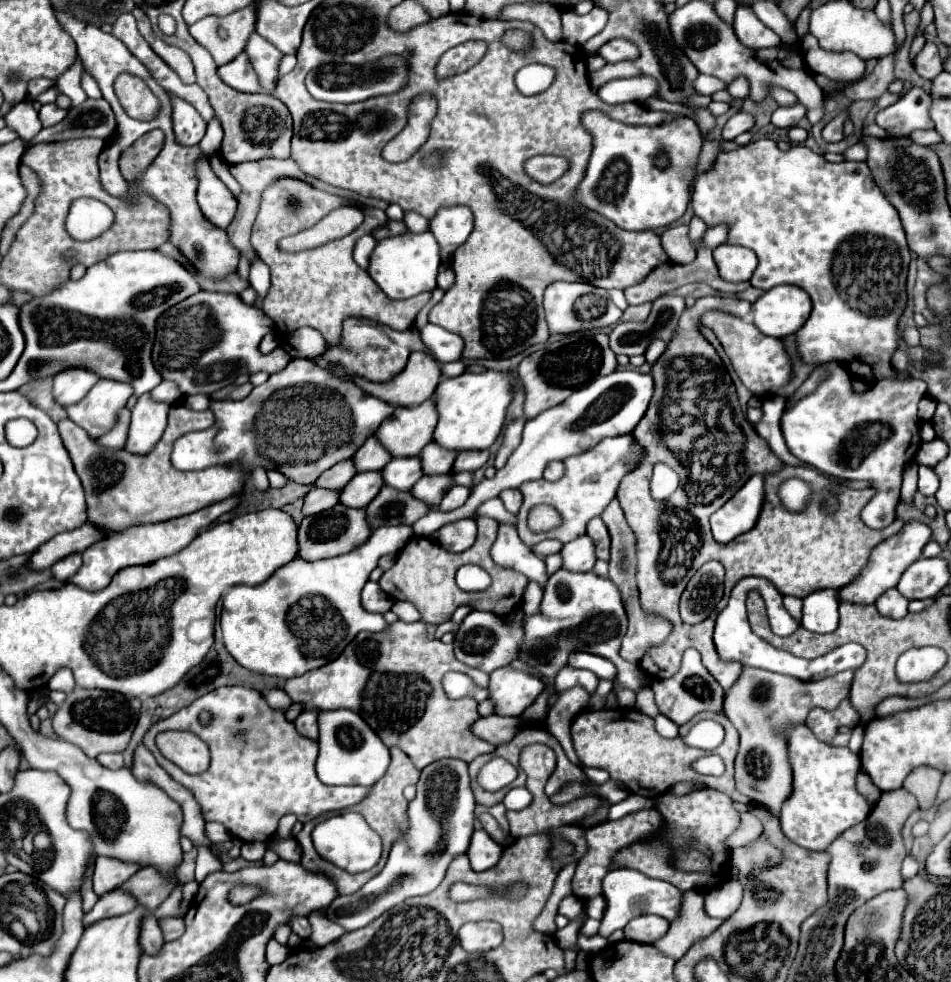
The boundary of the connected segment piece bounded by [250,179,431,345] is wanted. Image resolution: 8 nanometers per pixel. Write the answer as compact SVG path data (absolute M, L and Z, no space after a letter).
M282 179L280 183L274 183L272 187L268 187L264 191L260 213L256 217L256 223L252 229L252 241L250 241L254 251L258 253L258 257L270 267L270 273L272 273L272 285L264 299L262 311L274 323L284 325L288 331L296 331L306 325L318 329L328 345L338 343L338 337L342 333L342 321L346 317L368 317L376 323L388 325L392 329L406 331L408 327L414 325L418 311L431 298L430 292L423 292L412 299L392 301L374 283L374 279L368 275L368 271L364 271L356 265L356 261L352 257L356 239L360 239L364 233L372 233L386 221L386 213L382 213L378 209L366 209L364 223L344 239L326 243L326 245L306 251L306 253L282 253L278 249L278 241L282 237L310 229L322 217L326 217L330 211L342 207L344 203L346 201L342 197L336 197L336 195L330 195L324 191L316 191L308 183L302 183L296 179L290 179L290 181Z

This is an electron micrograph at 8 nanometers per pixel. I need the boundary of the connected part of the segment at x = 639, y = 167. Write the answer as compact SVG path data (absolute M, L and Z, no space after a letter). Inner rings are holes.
M586 111L582 125L592 135L594 145L586 177L576 191L576 199L582 205L628 231L666 227L684 215L702 149L702 135L692 119L678 117L656 127L634 127L614 121L606 113ZM660 153L668 159L664 169L654 165Z

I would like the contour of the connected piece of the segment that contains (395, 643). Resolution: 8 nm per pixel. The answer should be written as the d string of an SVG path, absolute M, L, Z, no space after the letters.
M396 621L384 633L358 633L338 659L288 679L284 691L294 703L306 703L316 709L350 709L360 713L386 747L396 745L408 753L418 769L446 757L470 763L478 755L492 753L494 745L470 733L470 725L480 717L476 711L478 703L472 697L446 697L442 677L448 671L466 673L474 677L478 687L488 687L488 673L462 665L454 657L452 645L428 639L422 621Z

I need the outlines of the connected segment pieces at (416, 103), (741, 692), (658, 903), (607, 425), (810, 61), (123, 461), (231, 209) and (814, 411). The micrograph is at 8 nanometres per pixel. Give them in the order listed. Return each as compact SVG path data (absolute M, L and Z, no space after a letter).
M430 93L412 99L408 125L384 147L384 159L388 163L408 161L424 145L424 139L428 139L428 123L432 121L432 115L436 115L436 101Z
M742 667L742 675L726 691L724 711L726 717L740 733L740 749L736 755L736 787L740 793L748 795L754 803L770 809L774 815L780 813L780 805L792 791L792 769L786 753L786 737L782 737L782 727L790 723L806 721L806 715L814 707L834 709L850 693L854 671L842 671L838 675L826 677L822 681L798 681L788 675L778 675L764 669Z
M632 869L610 871L602 883L602 895L606 897L606 903L608 903L608 909L604 911L604 919L598 931L598 935L602 937L608 937L616 929L624 929L630 919L640 915L658 915L668 921L674 921L678 919L680 907L682 907L682 891L678 891L674 885L666 881L650 879L640 871L632 871Z
M614 371L606 377L594 379L590 385L574 391L564 403L540 413L534 419L528 419L524 425L524 437L518 449L510 455L508 463L504 469L496 471L492 479L482 479L470 493L468 501L456 509L456 511L440 511L432 509L428 515L418 519L412 529L418 537L428 537L442 525L448 525L452 521L460 519L470 519L474 517L476 509L480 503L494 499L500 495L504 489L518 489L524 481L532 479L542 479L542 473L550 461L564 461L566 457L580 455L594 445L598 445L604 437L620 437L620 435L630 435L634 427L640 423L644 417L648 403L654 393L654 381L650 375L638 373L638 371Z
M810 33L798 43L798 47L812 73L820 73L836 81L858 81L866 71L866 63L860 57L852 53L824 51Z
M180 403L172 405L168 413L168 427L152 453L132 455L126 449L100 449L100 445L96 445L96 439L88 437L88 433L84 433L84 429L80 429L74 421L62 419L58 423L58 431L82 481L88 505L88 519L94 521L94 525L100 525L100 529L104 529L106 533L118 533L130 525L168 521L200 511L228 497L240 495L246 489L248 473L238 465L214 465L204 471L188 473L178 471L170 465L172 445L178 437L182 437L182 431L208 429L212 425L212 411L192 411Z
M208 157L198 159L198 205L204 217L220 229L226 229L236 213L236 199L230 189L216 177Z
M822 363L822 365L818 365L818 367L826 369L828 379L824 379L810 395L804 395L802 399L794 401L794 403L784 411L784 415L782 415L780 427L782 427L782 433L784 433L786 445L788 445L790 453L792 453L796 459L800 459L802 463L806 463L806 465L810 465L810 467L816 467L816 469L818 469L820 473L824 473L824 475L830 475L830 477L836 477L836 479L866 479L866 481L872 481L872 487L878 489L878 497L880 497L880 499L872 499L872 501L865 506L861 512L861 519L868 527L872 527L872 529L884 529L884 527L888 527L888 525L896 519L896 503L898 503L898 499L900 499L900 485L902 485L904 465L916 455L916 451L918 451L918 447L920 447L922 443L919 436L920 420L917 416L917 411L918 401L926 395L926 383L920 381L920 379L914 379L914 377L894 379L894 381L892 381L892 379L884 379L884 381L874 383L868 391L856 393L856 391L852 389L852 375L850 375L850 371L848 371L844 365L840 365L840 363Z

